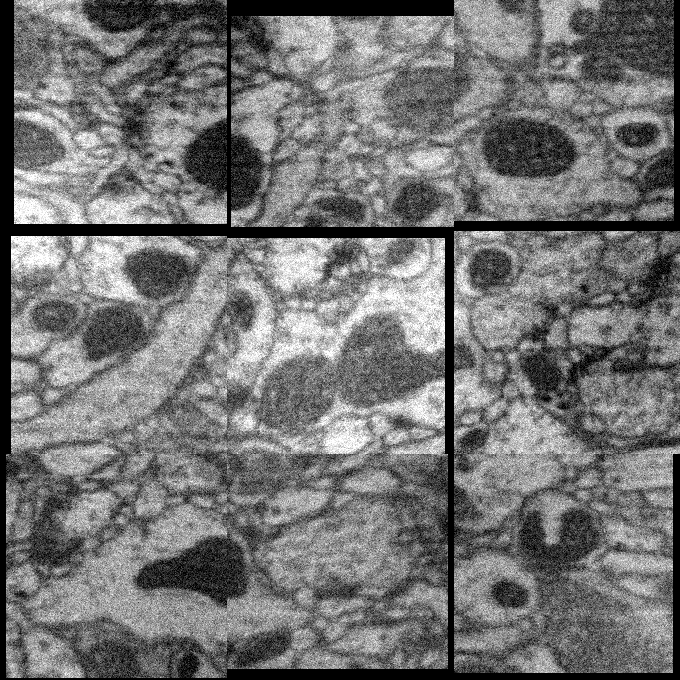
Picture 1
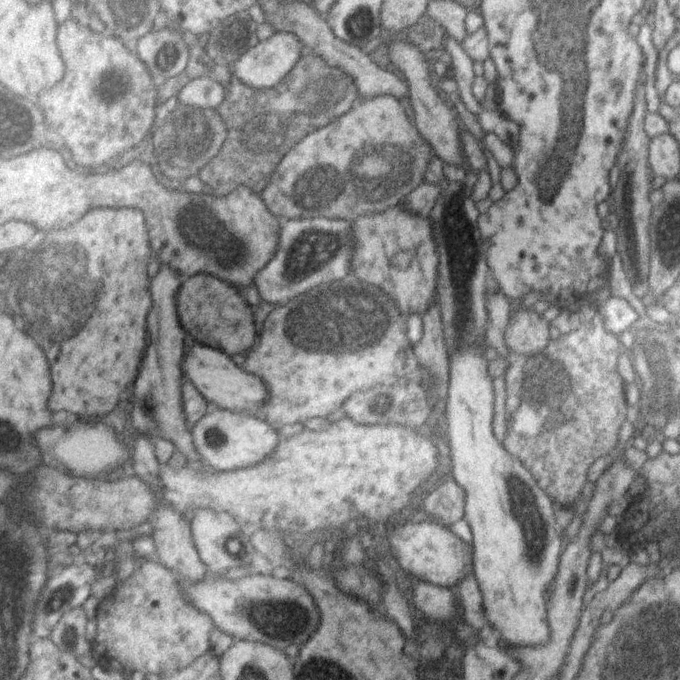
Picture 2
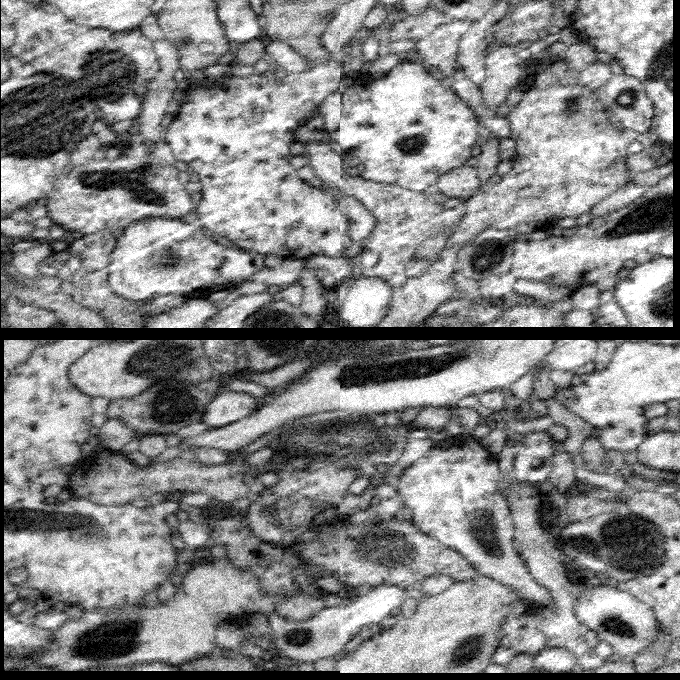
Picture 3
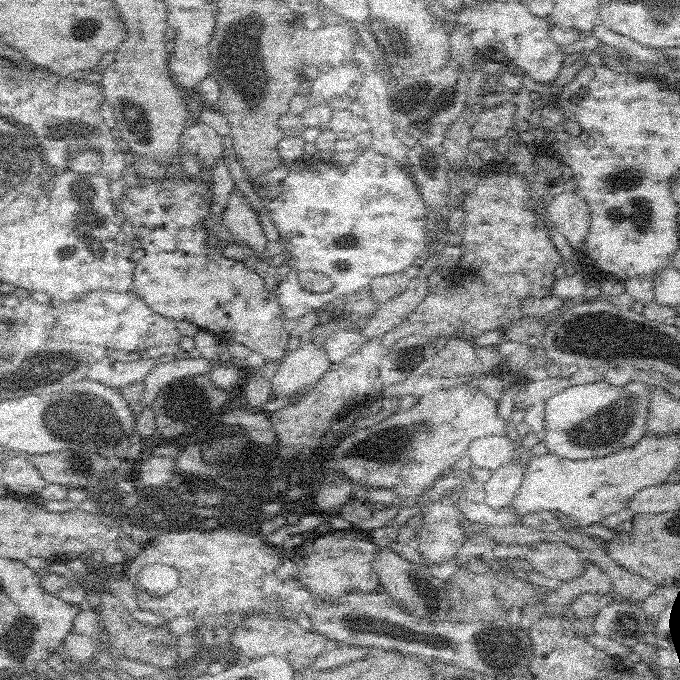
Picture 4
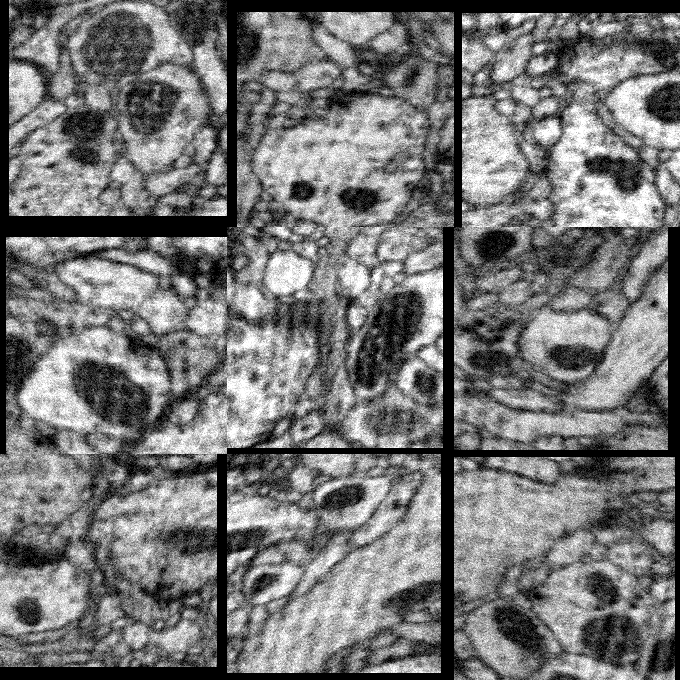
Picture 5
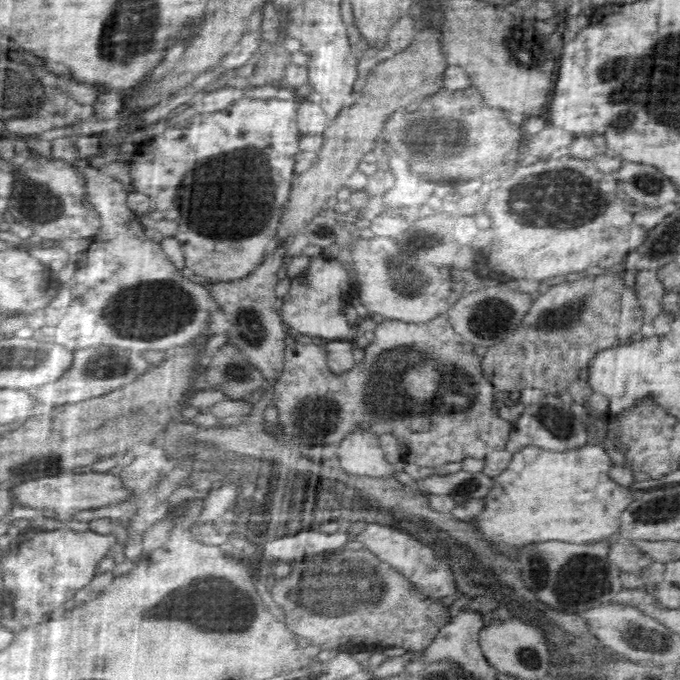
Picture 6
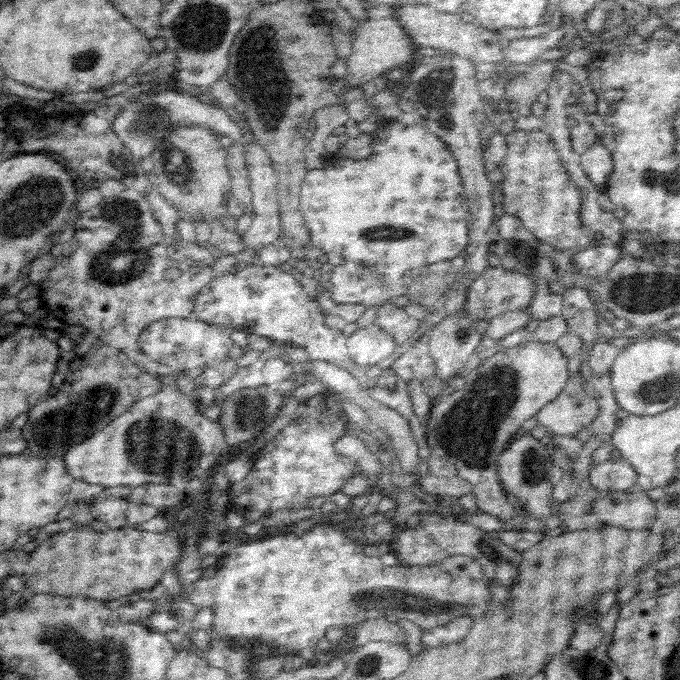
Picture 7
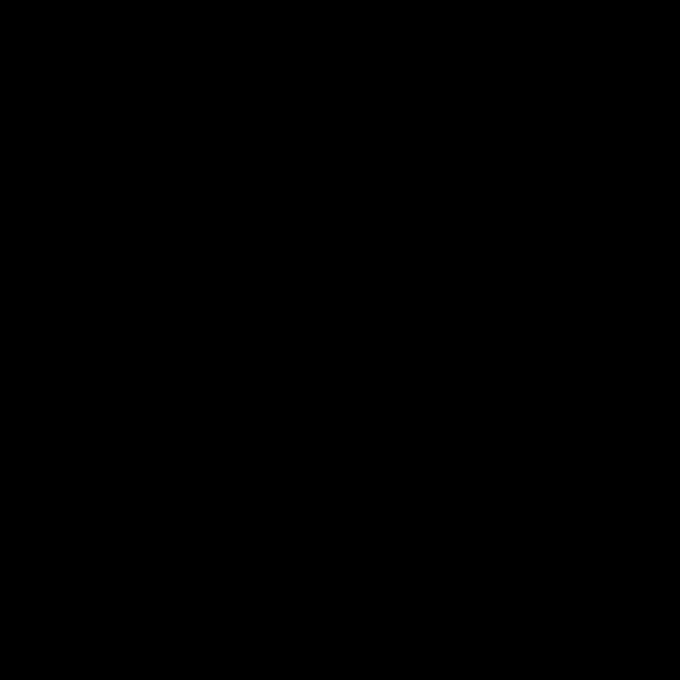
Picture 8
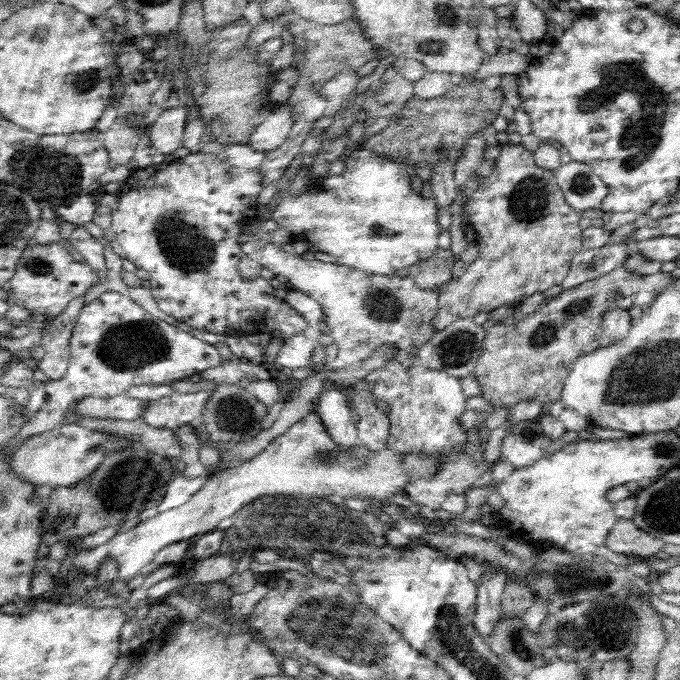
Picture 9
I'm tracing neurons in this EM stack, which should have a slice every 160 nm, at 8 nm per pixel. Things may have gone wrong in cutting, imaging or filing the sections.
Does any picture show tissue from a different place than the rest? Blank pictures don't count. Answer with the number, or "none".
2

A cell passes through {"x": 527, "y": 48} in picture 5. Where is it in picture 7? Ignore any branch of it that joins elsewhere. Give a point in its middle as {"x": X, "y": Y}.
{"x": 524, "y": 89}

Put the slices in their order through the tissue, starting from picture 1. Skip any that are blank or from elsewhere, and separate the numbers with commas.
1, 6, 9, 3, 4, 7, 5

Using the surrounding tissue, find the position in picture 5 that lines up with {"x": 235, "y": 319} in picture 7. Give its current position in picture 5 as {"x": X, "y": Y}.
{"x": 167, "y": 259}

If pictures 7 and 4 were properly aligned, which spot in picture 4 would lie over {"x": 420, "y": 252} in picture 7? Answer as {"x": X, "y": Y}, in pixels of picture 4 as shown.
{"x": 376, "y": 266}

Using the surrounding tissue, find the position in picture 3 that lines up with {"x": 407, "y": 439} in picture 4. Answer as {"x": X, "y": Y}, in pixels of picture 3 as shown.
{"x": 496, "y": 344}

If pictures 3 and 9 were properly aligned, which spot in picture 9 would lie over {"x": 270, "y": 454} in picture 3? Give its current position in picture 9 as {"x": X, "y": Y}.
{"x": 227, "y": 533}

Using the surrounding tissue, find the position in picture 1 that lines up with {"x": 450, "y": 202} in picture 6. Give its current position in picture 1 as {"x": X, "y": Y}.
{"x": 447, "y": 163}

